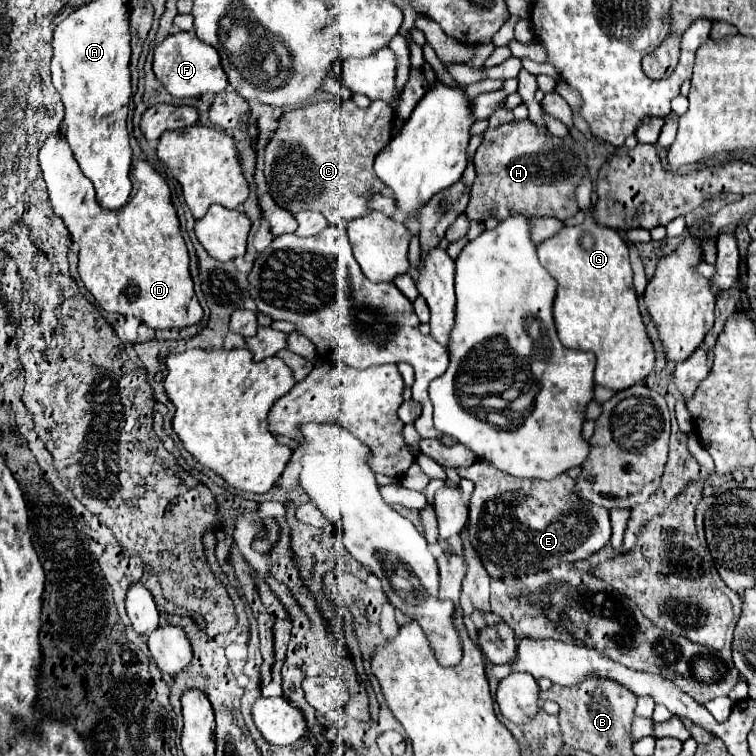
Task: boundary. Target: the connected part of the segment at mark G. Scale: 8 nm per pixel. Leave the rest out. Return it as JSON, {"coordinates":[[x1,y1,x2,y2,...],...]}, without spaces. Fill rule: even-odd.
{"coordinates":[[587,219,543,241,537,255,557,281,553,319,561,343,595,353,595,383,601,387,623,391,643,381,655,365,655,353,637,307,629,247,619,233]]}

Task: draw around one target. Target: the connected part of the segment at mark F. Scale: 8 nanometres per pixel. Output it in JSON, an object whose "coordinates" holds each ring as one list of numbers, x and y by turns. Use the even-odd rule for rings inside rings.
{"coordinates":[[179,31,167,35,157,47,153,55,153,71,159,83,167,89,169,95,183,97,199,97,203,93,221,93,227,87,227,75,219,63,219,53,197,39,193,31]]}

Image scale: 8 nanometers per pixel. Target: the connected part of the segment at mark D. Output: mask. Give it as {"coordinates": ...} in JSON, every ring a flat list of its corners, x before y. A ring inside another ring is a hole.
{"coordinates":[[61,135,49,137,45,145,39,151,39,165,49,189,49,199,55,209,55,213,65,221,65,227,69,229,73,239,79,241,79,275,85,283,87,291,97,299,101,309,107,313,121,313,121,315,133,315,147,327,155,331,163,329,183,329,199,323,203,319,203,309,195,297,193,281,189,275,189,255,185,241,181,237,179,219,171,205,171,193,167,183,155,173,151,165,145,161,133,161,131,165,131,181,133,181,133,193,125,207,117,211,105,211,99,209,95,201,95,189,91,181,81,173,69,145]]}

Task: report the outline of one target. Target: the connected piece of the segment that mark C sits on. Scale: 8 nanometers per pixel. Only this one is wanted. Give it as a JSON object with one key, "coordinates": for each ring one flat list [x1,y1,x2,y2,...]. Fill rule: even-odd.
{"coordinates":[[327,99,301,105,283,115,275,137,265,149,265,179,273,201,291,213,305,209,317,211,329,225,345,227,349,221,363,217,367,213,367,199,385,189,373,173,373,159,391,141,393,121,395,111,385,101,371,101,367,109,359,109,353,101,341,103,339,99]]}

